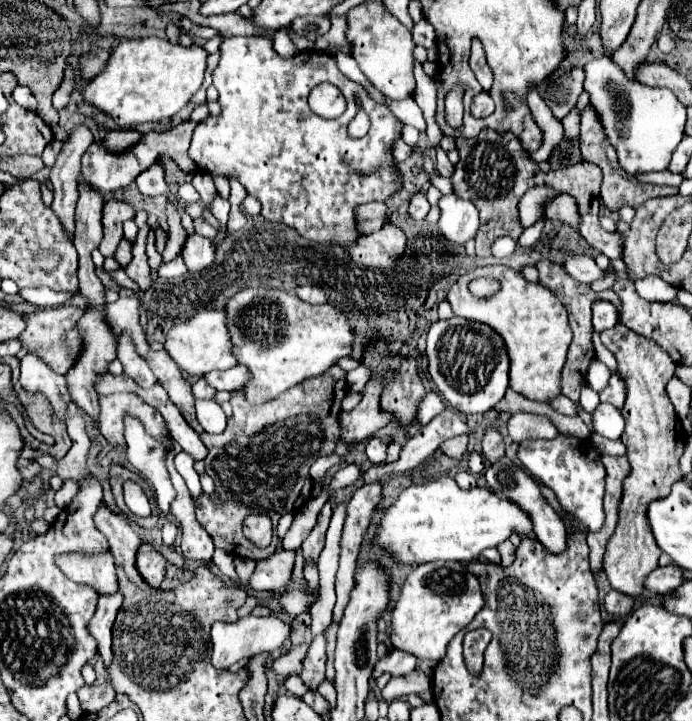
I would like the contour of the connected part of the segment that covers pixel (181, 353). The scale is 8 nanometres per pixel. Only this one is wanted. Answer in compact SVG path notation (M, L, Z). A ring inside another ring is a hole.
M214 310L200 312L198 316L172 326L164 338L164 350L178 364L180 370L196 378L202 378L206 372L212 372L212 370L232 368L236 364L236 358L232 356L230 332L226 328L226 314L222 310L220 312L214 312Z

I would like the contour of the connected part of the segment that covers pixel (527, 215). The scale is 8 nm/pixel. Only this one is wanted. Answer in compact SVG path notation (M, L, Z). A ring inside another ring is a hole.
M535 186L528 190L520 200L520 222L524 228L532 226L536 220L544 218L544 206L550 202L550 198L556 198L560 192L556 192L548 186Z

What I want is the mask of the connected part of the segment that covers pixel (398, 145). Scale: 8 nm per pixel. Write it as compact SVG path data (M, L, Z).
M402 138L396 140L392 147L392 155L394 157L395 163L399 164L401 161L405 160L405 158L409 157L412 153L412 149L408 146Z

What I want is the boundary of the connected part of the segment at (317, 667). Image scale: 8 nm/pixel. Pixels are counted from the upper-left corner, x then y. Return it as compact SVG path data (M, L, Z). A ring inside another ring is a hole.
M318 634L312 640L308 656L302 662L300 678L310 690L316 690L318 684L324 680L324 664L326 664L326 636Z

